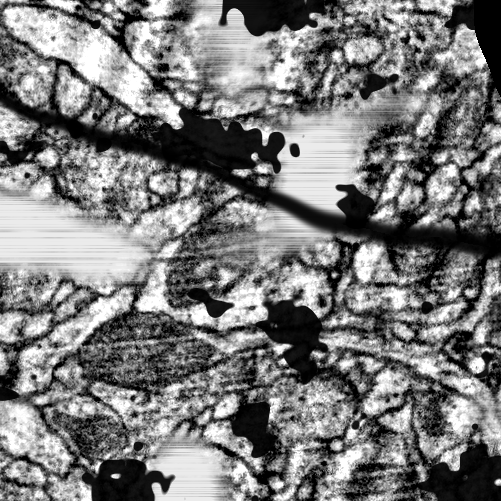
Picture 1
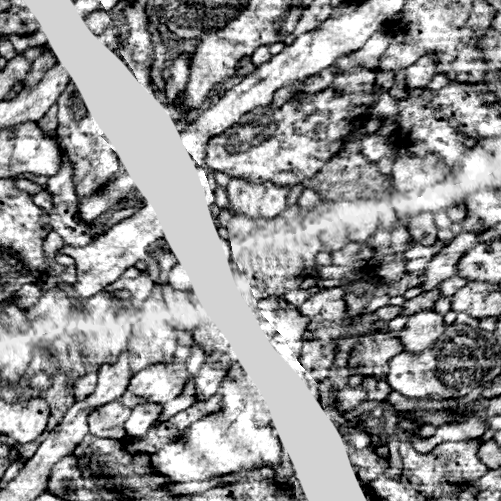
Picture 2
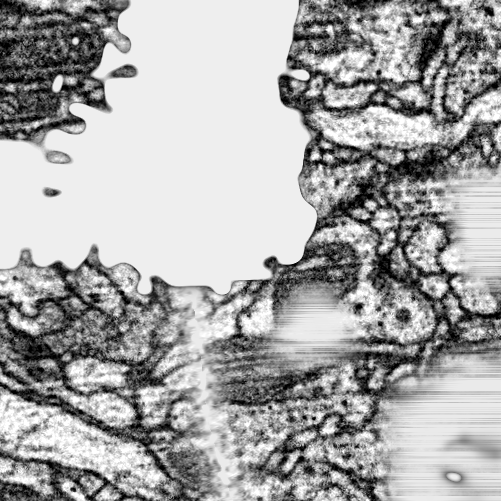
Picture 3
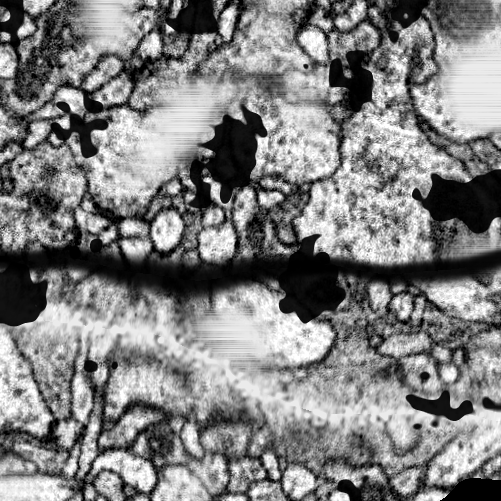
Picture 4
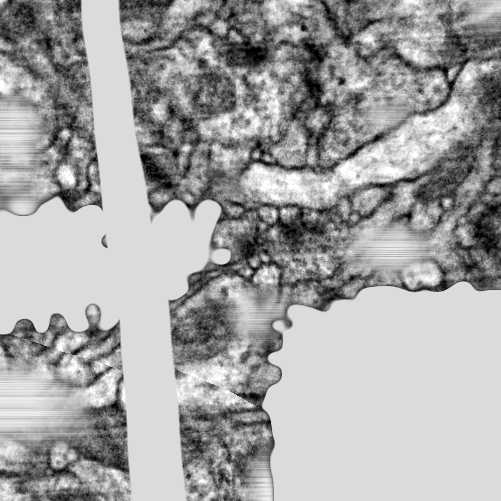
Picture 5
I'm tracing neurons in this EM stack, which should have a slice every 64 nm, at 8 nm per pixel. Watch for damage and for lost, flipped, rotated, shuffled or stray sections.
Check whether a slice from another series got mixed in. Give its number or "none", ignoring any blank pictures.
4

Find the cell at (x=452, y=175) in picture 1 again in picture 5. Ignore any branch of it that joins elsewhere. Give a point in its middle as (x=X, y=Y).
(x=424, y=218)

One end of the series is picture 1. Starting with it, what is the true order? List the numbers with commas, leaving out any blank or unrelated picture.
1, 3, 5, 2

